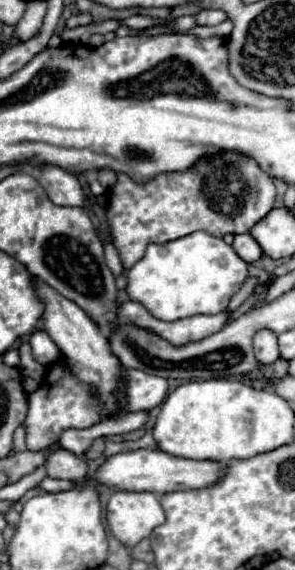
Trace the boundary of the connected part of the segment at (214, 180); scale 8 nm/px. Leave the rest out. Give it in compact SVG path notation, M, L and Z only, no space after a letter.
M222 150L218 154L202 156L194 166L184 172L164 172L152 178L146 184L136 184L128 174L118 174L116 184L108 190L108 204L106 204L106 220L110 228L112 244L118 250L124 270L130 270L142 256L150 242L170 242L192 234L196 230L208 232L212 236L222 238L224 234L244 234L250 232L254 224L258 224L272 208L276 200L276 186L274 180L258 166L258 162L240 152Z

